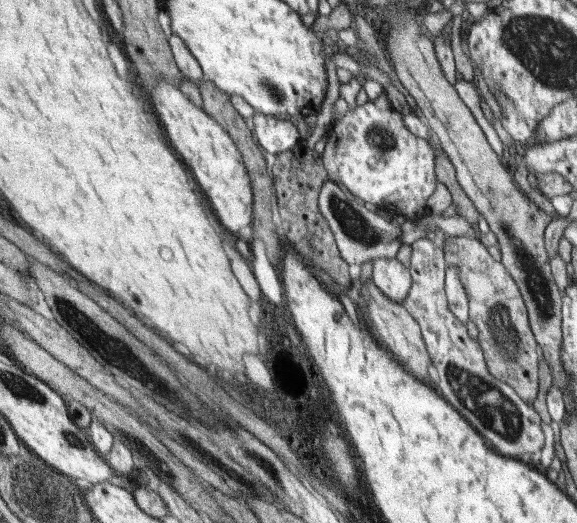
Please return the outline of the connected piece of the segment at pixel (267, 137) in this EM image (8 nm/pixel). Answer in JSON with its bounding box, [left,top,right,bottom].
[252,111,302,155]

